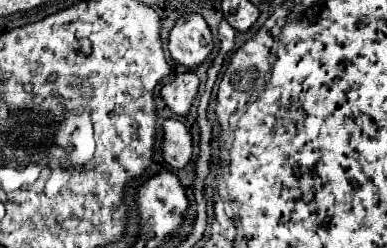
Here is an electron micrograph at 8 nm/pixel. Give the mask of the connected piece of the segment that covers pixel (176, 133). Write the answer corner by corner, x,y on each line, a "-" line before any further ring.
167,118
163,124
163,142
161,142
163,160
175,170
183,168
193,156
191,134
185,124
177,118

